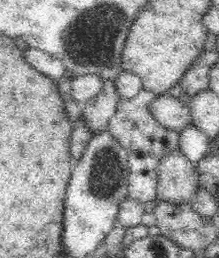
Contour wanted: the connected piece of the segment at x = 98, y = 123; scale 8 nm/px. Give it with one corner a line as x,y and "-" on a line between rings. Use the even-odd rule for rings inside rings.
108,80
102,84
100,93
84,104
82,123
88,126
92,135
109,131
109,119
117,112
120,99
113,80

